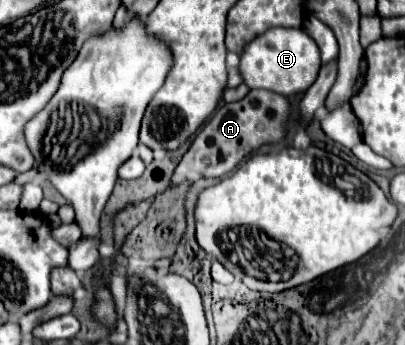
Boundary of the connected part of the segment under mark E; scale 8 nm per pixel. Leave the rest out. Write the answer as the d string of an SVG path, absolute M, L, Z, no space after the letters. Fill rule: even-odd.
M272 28L254 38L240 56L240 72L248 88L264 88L284 96L306 92L320 72L322 60L316 42L300 28Z

